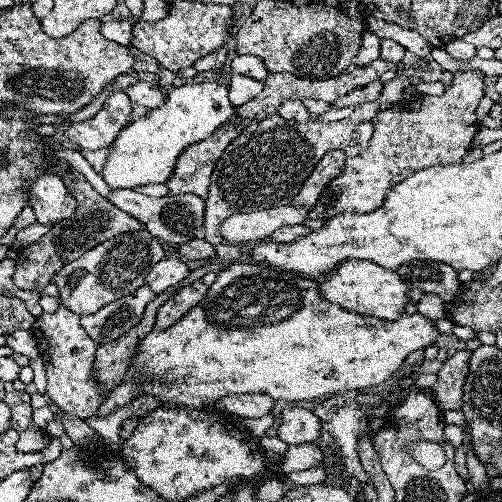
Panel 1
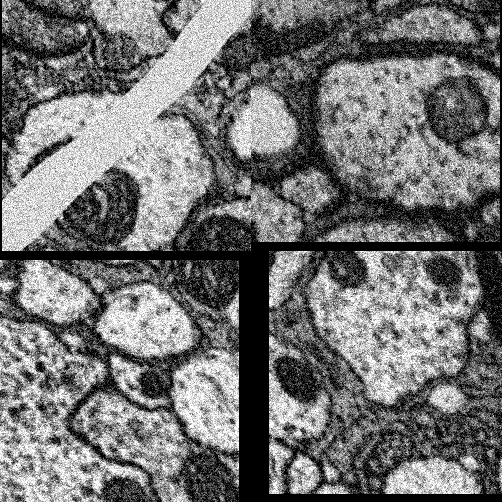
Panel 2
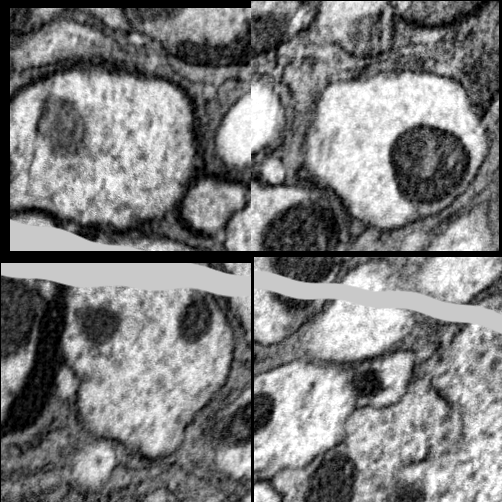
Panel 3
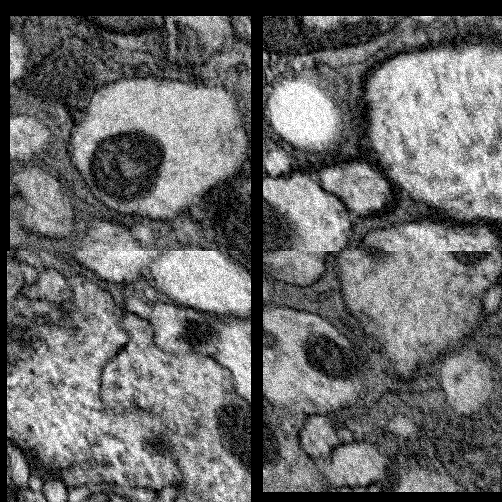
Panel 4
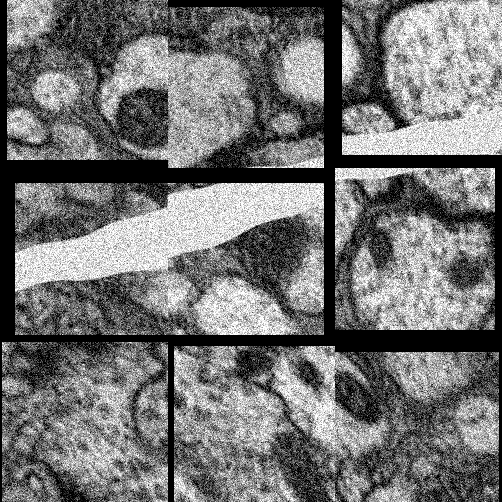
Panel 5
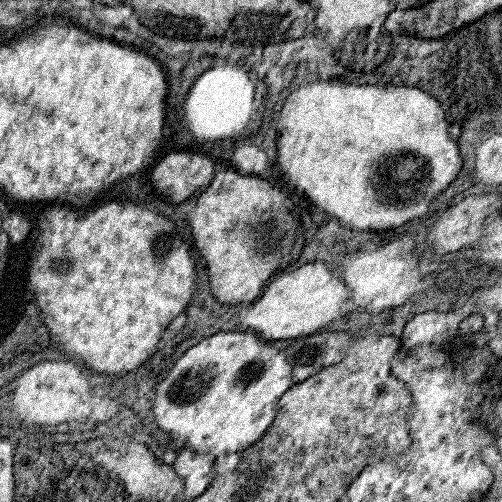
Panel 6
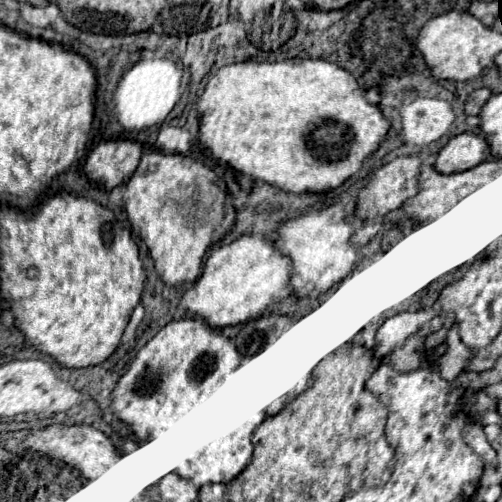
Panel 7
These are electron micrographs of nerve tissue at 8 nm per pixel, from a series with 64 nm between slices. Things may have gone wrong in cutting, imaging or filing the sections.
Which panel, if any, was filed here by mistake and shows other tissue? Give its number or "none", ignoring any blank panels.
1

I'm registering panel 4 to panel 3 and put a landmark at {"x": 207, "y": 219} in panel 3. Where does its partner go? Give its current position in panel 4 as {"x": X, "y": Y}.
{"x": 364, "y": 201}

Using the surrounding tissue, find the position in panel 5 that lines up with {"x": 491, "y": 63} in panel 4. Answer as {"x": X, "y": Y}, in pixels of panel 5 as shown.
{"x": 496, "y": 13}

